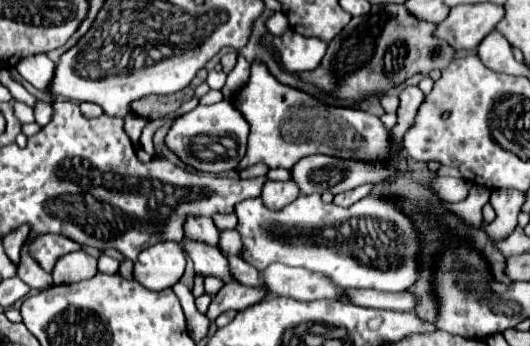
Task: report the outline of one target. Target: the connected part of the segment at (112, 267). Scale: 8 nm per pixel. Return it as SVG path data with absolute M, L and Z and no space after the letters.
M100 255L98 259L98 271L100 273L118 273L118 261L112 259L112 257L106 257L106 255Z

